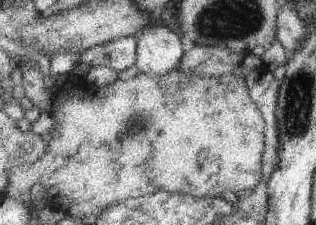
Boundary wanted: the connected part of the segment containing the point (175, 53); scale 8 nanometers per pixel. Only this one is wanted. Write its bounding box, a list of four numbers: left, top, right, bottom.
[137,23,189,76]

